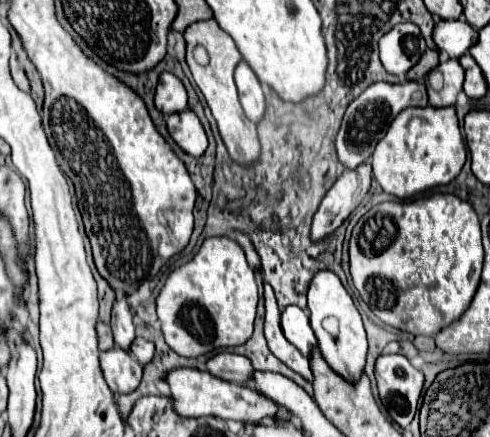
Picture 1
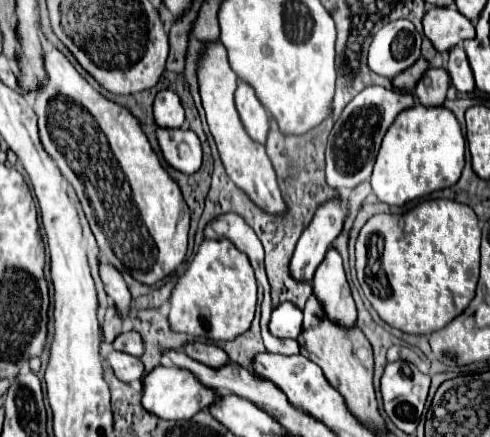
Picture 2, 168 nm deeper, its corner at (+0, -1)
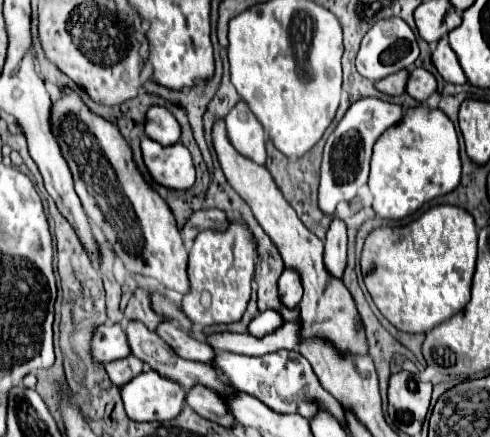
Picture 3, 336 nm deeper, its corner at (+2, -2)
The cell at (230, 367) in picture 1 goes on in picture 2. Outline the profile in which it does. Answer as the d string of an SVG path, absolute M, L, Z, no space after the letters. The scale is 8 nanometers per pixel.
M194 341L194 343L186 343L184 351L194 361L204 363L204 365L208 365L212 369L220 369L220 367L224 367L230 361L228 355L224 353L224 349L220 349L218 345L208 345L208 343Z

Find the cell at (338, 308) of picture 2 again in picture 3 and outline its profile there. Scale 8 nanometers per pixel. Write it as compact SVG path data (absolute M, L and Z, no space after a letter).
M334 218L324 240L324 264L328 264L328 272L336 278L342 278L346 268L346 242L346 224L340 218Z

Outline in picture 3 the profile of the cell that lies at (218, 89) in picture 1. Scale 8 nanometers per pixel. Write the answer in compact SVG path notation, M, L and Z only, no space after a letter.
M222 120L214 124L212 138L214 138L214 148L216 148L216 154L218 154L220 166L226 174L228 184L248 202L256 220L260 222L264 232L272 238L272 242L276 244L276 248L284 260L284 266L292 268L300 274L302 288L304 288L304 296L300 302L300 320L304 320L304 336L312 336L312 332L324 332L324 336L332 336L332 340L336 340L336 344L340 344L340 348L352 348L352 352L368 354L364 336L360 336L360 332L356 332L358 310L354 306L354 300L352 300L348 288L344 286L344 282L334 278L324 266L322 240L318 240L300 222L294 208L284 200L282 192L278 190L276 182L270 176L270 172L264 166L252 164L252 160L236 154L232 144L228 144Z

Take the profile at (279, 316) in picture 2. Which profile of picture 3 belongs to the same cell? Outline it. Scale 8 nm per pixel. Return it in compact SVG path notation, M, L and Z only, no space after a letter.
M266 310L266 312L260 312L250 324L248 324L248 334L252 336L266 336L268 332L272 332L272 328L276 328L276 324L282 322L282 316L278 312L272 312L272 310Z

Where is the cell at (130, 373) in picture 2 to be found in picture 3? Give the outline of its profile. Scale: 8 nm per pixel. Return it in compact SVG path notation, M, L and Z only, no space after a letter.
M126 356L126 358L120 358L120 360L108 362L106 374L112 380L112 384L122 386L122 384L130 382L134 376L138 376L142 372L142 368L144 368L142 360L136 360L136 356Z

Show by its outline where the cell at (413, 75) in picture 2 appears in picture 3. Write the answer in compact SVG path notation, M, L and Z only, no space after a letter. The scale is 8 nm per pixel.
M400 70L400 72L392 74L392 76L386 76L384 80L378 80L376 90L380 90L382 94L388 94L388 96L400 96L400 94L404 94L406 78L408 78L408 72Z

